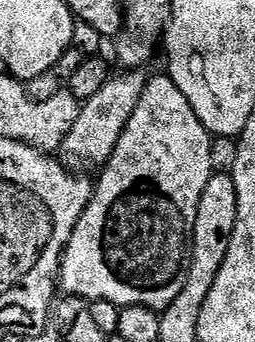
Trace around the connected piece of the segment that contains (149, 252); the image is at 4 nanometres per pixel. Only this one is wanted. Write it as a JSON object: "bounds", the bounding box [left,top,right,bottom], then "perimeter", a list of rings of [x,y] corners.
{"bounds":[59,75,214,311],"perimeter":[[[167,75],[149,76],[148,85],[144,88],[142,99],[138,99],[138,107],[130,119],[128,129],[122,131],[122,139],[118,139],[118,147],[114,147],[114,155],[108,160],[108,164],[103,166],[101,173],[104,174],[101,175],[100,181],[98,177],[95,182],[90,203],[86,207],[82,219],[78,219],[78,227],[74,227],[74,235],[70,239],[70,243],[64,248],[64,261],[60,264],[59,284],[62,286],[63,292],[65,289],[65,294],[82,297],[89,302],[109,301],[121,307],[141,305],[157,311],[164,310],[170,303],[174,303],[174,299],[178,299],[178,295],[186,283],[186,275],[192,262],[192,236],[194,235],[194,223],[198,219],[198,203],[202,199],[202,191],[206,191],[206,183],[210,183],[214,172],[210,163],[212,139],[213,135],[199,121],[198,115],[194,113],[194,108],[171,78]]]}

